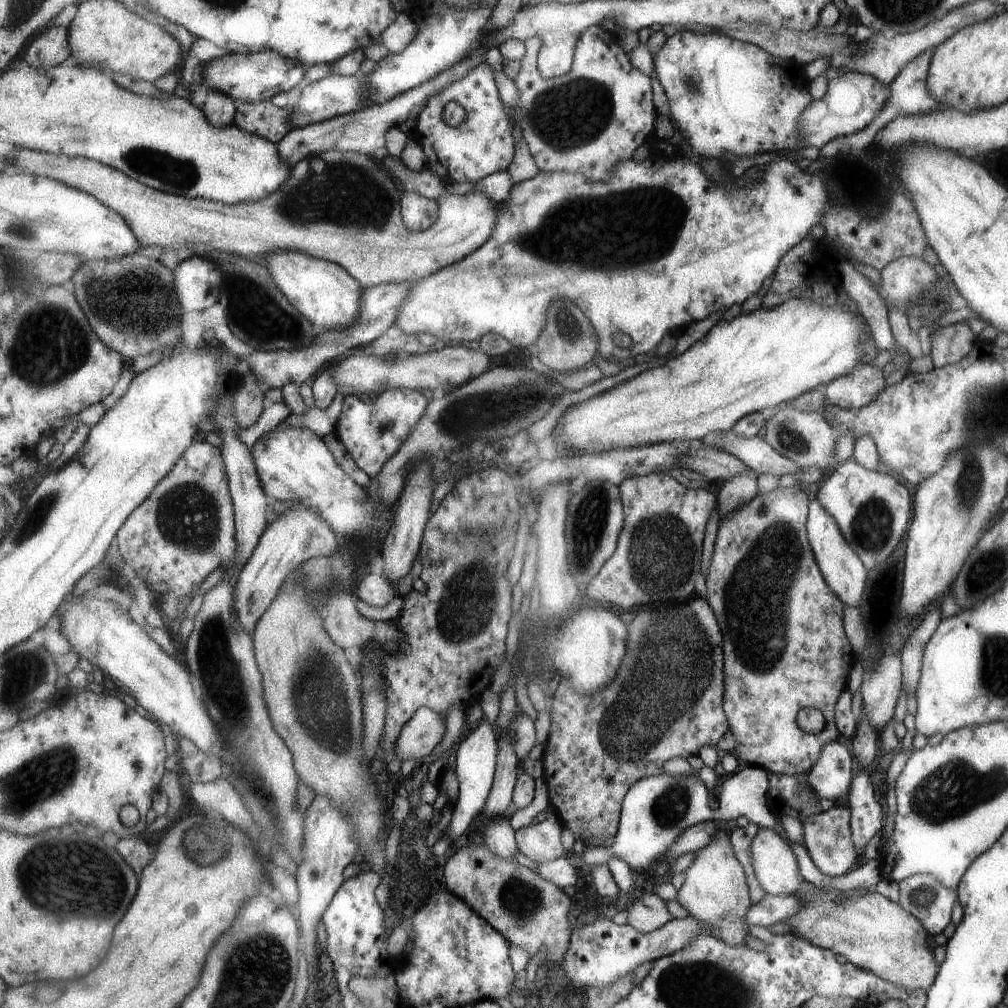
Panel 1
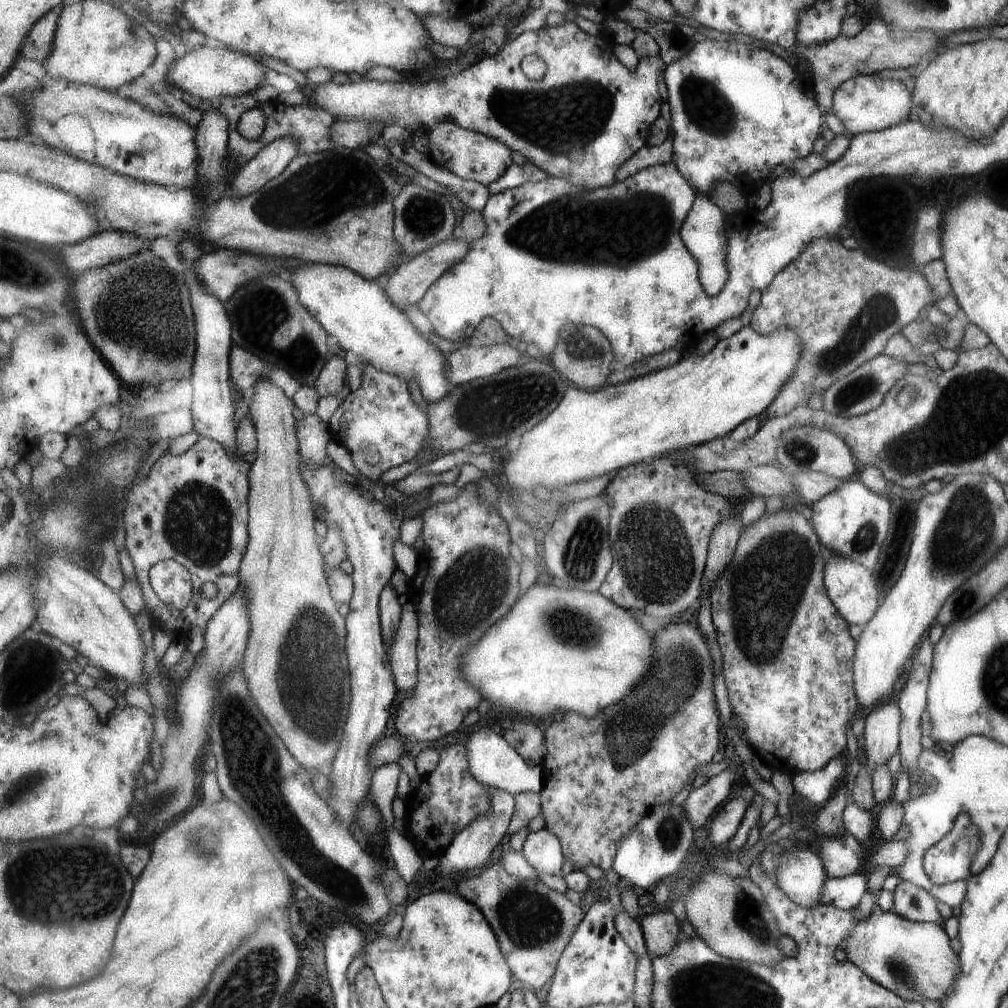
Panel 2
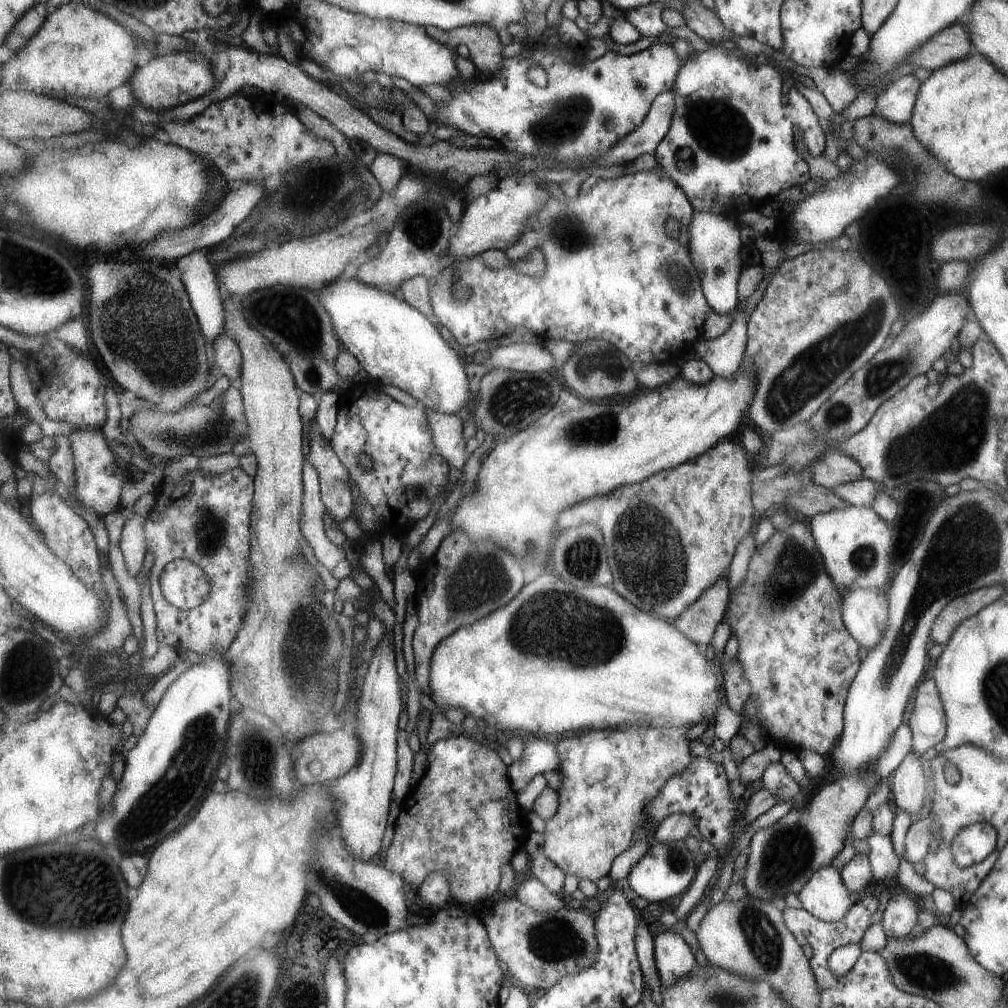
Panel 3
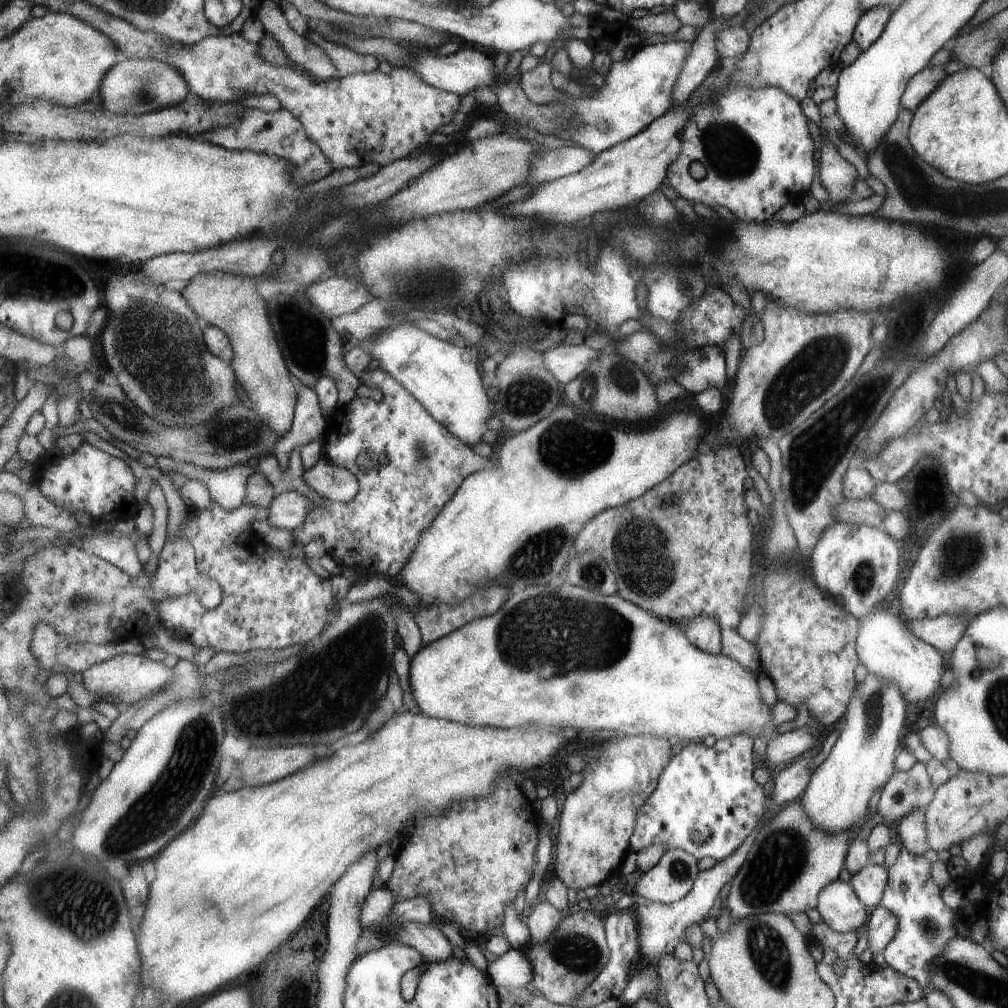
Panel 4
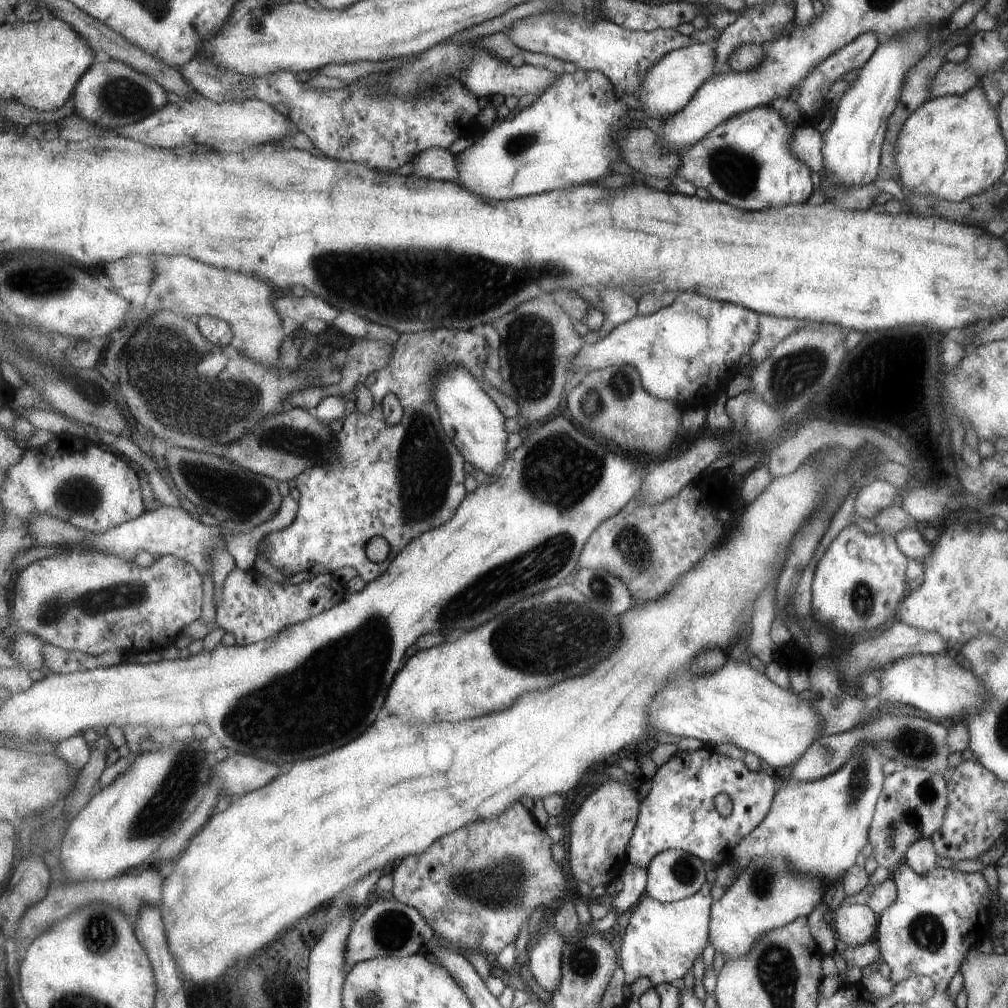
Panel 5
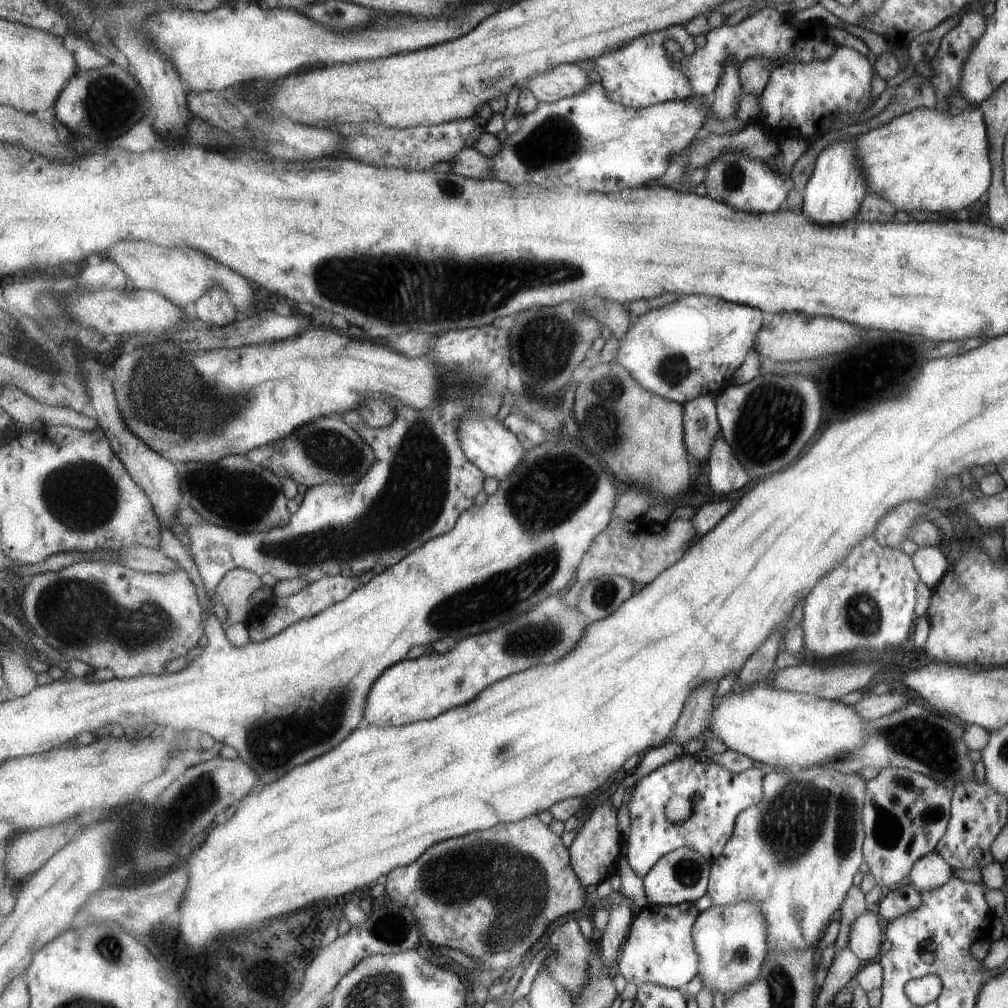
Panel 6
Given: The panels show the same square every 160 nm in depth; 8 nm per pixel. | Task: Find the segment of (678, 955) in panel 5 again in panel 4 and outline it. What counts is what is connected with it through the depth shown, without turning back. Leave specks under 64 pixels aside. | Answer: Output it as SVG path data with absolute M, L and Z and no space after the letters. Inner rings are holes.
M867 671L863 681L857 684L848 710L845 710L843 728L837 734L829 756L815 768L798 799L813 826L837 832L849 830L863 820L869 798L893 774L895 750L901 740L905 718L905 702L907 700L897 686L877 678L873 672ZM757 827L749 836L747 840L735 850L732 856L725 858L724 861L717 861L716 865L710 870L703 870L700 872L694 888L689 892L686 898L681 901L667 904L659 902L651 902L641 896L635 897L635 905L638 911L638 926L641 934L641 952L643 952L644 963L659 967L659 962L663 956L669 956L675 952L675 948L685 943L687 940L687 930L693 924L700 925L708 917L717 911L719 903L719 893L723 890L723 886L729 881L733 881L743 864L747 861L749 851L755 840L755 836L759 832L760 827Z

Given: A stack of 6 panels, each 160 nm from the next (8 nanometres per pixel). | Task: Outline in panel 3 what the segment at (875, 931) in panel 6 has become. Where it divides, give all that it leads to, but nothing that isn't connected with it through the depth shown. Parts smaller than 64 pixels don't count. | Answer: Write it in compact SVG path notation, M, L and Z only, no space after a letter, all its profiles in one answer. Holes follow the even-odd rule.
M831 865L817 868L801 886L797 898L802 910L826 922L839 922L853 904L840 872Z

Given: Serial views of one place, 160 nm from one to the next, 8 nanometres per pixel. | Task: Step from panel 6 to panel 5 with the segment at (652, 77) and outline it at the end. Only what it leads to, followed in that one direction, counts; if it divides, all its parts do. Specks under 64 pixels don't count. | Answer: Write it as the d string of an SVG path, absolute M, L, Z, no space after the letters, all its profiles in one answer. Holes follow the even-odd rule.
M553 11L532 14L530 17L515 22L508 30L507 36L511 42L525 51L549 54L549 56L560 58L563 61L572 62L579 69L604 72L613 83L614 94L617 94L617 98L623 94L637 95L644 86L646 75L668 52L688 47L694 43L690 35L687 36L679 32L679 29L657 29L654 31L628 29L609 19L599 18L596 19L595 23L589 23L588 19L571 17Z

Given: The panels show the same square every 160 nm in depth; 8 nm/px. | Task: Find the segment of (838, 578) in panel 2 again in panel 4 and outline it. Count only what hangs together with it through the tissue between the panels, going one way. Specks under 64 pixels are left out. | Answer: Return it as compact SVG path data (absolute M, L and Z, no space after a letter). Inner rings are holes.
M873 610L867 612L865 618L859 618L859 622L861 628L857 634L857 658L868 672L897 686L910 703L925 702L942 691L939 680L945 670L946 655L907 632L903 624L891 614Z

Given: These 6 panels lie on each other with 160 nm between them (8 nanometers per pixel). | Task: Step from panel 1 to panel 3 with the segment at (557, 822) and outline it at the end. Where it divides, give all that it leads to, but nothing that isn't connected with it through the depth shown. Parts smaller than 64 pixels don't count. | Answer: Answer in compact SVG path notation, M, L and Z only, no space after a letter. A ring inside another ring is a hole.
M530 831L528 840L523 850L527 853L529 860L529 871L531 876L536 877L553 894L564 896L565 872L545 854L545 840L543 833Z

